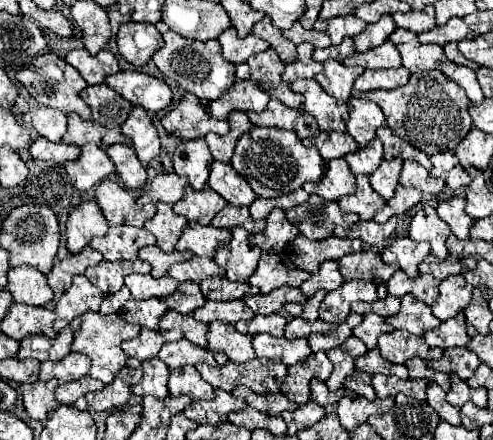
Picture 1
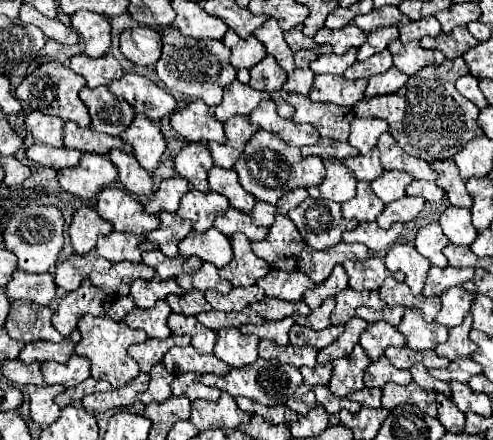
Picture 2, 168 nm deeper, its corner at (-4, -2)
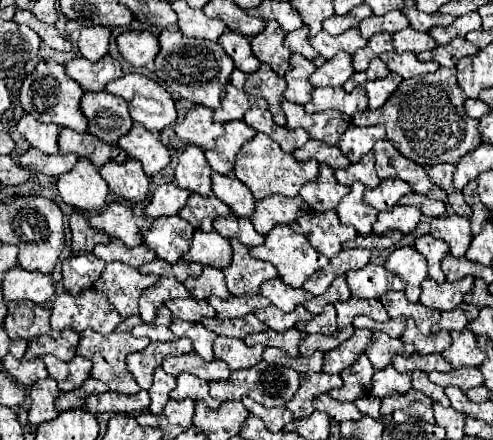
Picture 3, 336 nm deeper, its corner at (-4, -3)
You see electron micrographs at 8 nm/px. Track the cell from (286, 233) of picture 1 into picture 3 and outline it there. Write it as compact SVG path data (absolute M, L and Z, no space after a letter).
M283 224L275 226L265 236L265 244L255 248L255 252L257 258L271 260L279 278L293 288L301 288L313 272L329 264L329 258L317 252L305 236L299 236Z

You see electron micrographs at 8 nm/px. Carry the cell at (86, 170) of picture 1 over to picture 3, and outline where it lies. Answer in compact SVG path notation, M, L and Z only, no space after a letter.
M79 158L71 172L57 178L57 190L65 204L85 212L101 210L109 194L109 188L99 176L99 170L87 158Z

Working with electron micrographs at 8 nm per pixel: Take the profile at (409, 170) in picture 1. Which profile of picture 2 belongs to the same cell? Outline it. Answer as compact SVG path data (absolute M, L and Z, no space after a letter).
M419 179L419 181L411 181L407 185L407 195L419 195L427 201L441 201L445 197L445 191L441 187L437 187L435 183L431 183L431 181Z

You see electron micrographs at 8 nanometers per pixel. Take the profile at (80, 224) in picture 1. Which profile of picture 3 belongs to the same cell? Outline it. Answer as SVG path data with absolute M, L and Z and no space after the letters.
M79 212L71 214L69 228L71 228L71 248L75 254L91 252L95 244L107 244L109 242L109 236L91 228L89 222Z

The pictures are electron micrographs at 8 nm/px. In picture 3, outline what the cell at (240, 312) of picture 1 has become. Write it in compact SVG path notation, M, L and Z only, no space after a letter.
M247 314L243 318L235 318L235 320L219 320L219 318L207 318L201 320L203 326L219 336L229 336L229 338L239 338L243 340L247 334L251 332L263 332L267 330L267 326L263 326L263 322L259 322L255 318L255 314Z

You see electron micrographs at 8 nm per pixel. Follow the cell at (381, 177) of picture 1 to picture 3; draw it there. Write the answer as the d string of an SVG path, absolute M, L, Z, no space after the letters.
M383 180L379 184L379 188L373 190L365 190L365 204L373 206L375 210L389 210L393 208L401 196L405 196L407 192L411 192L411 186L403 180Z

